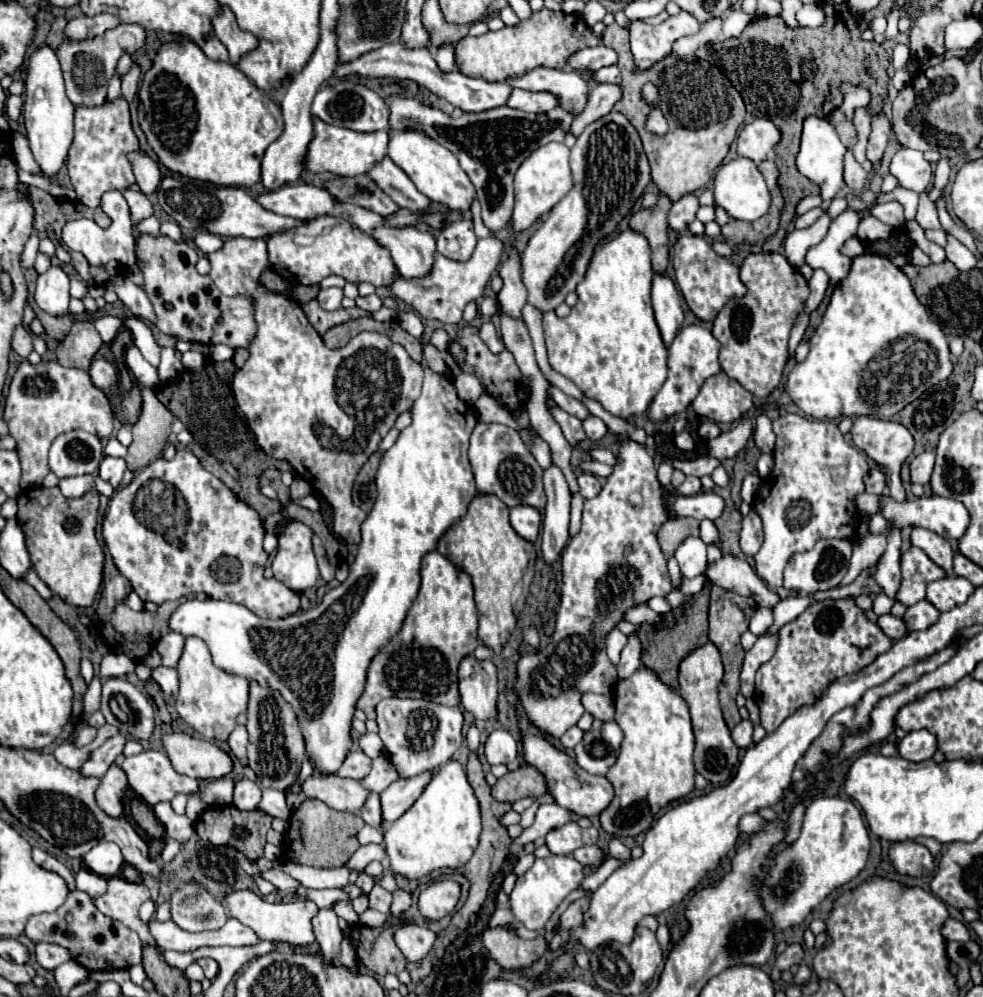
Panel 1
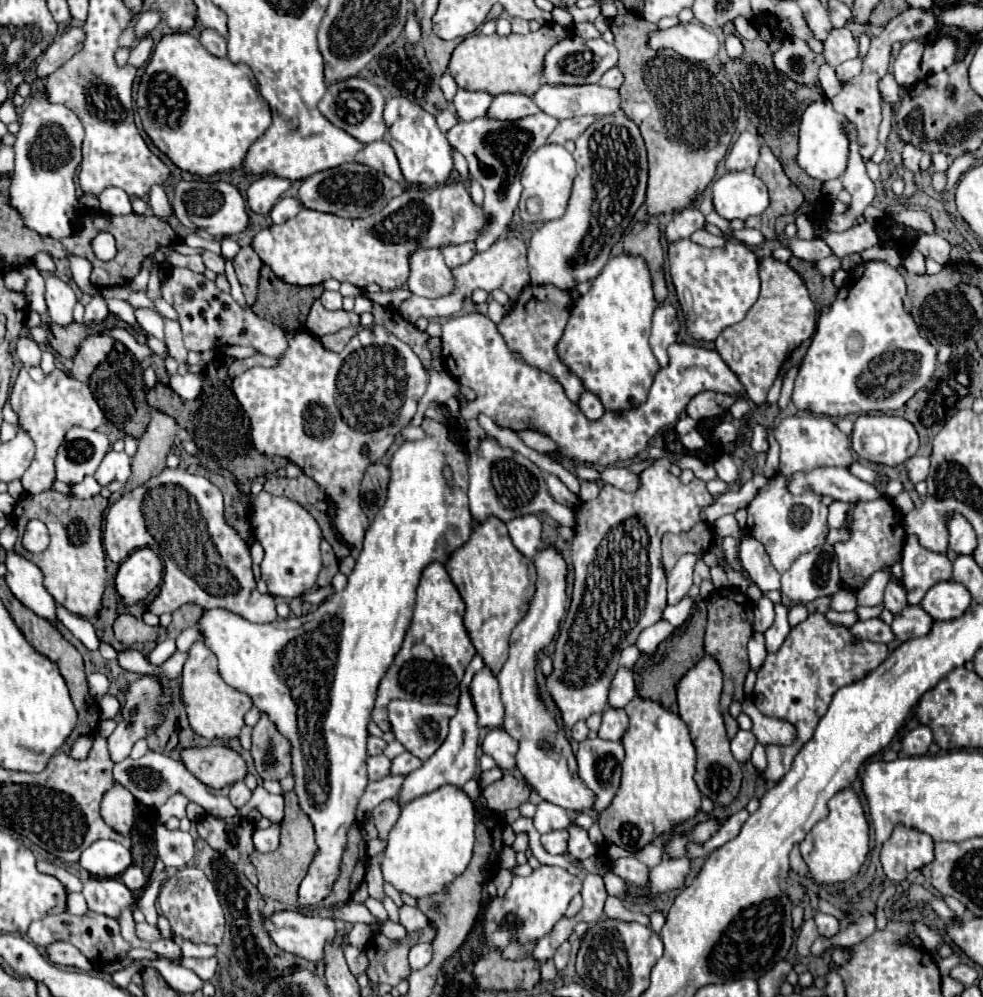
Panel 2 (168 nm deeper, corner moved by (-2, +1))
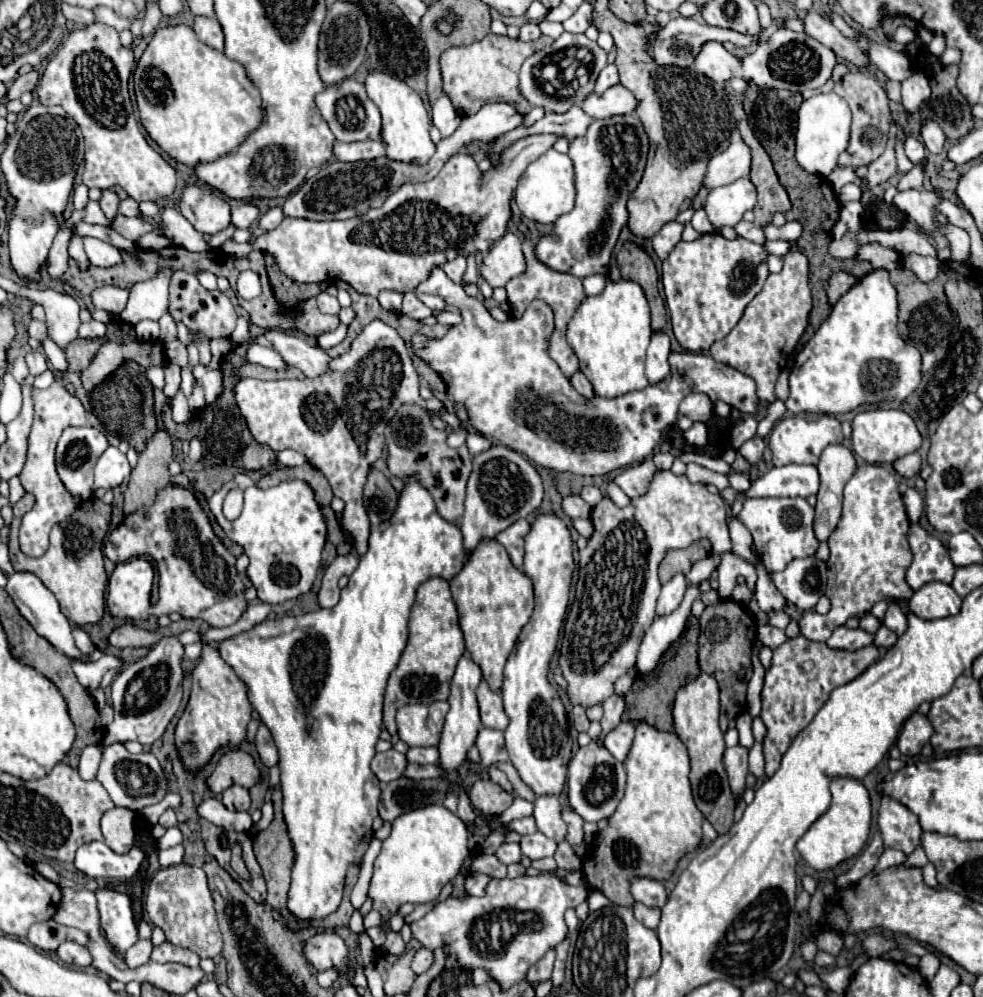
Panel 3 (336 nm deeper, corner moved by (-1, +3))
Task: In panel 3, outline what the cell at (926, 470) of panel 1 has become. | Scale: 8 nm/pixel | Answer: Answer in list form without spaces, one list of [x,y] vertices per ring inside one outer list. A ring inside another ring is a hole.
[[[912,452],[912,454],[906,454],[900,460],[896,460],[894,462],[894,470],[900,476],[904,476],[904,478],[914,478],[920,472],[920,462],[922,462],[920,460],[920,454],[918,452]]]

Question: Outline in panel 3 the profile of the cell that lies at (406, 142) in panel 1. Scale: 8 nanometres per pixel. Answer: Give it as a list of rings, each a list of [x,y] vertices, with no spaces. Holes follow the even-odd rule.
[[[370,70],[364,80],[368,98],[378,106],[382,114],[382,142],[386,146],[386,156],[400,162],[428,162],[428,158],[434,154],[434,142],[430,140],[430,116],[424,108],[422,98],[408,88],[402,80],[396,80],[394,76],[388,76],[386,72]]]

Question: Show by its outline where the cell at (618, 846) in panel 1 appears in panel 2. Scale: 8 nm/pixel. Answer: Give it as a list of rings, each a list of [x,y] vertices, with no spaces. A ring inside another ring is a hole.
[[[627,856],[627,858],[613,860],[611,862],[611,872],[615,872],[623,880],[635,884],[637,888],[645,888],[647,886],[649,868],[645,864],[641,864],[635,856]]]

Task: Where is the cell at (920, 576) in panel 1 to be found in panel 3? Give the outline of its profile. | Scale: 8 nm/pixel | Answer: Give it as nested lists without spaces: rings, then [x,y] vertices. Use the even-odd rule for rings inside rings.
[[[920,524],[910,526],[908,540],[914,554],[914,560],[906,572],[906,580],[910,588],[916,592],[932,580],[950,584],[956,566],[952,564],[944,544],[930,532],[926,532]]]

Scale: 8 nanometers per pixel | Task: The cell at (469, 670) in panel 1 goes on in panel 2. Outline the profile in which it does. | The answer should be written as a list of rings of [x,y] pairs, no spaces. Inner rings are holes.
[[[487,666],[473,676],[469,684],[469,696],[479,716],[479,726],[497,728],[503,724],[503,704],[499,698],[499,682],[497,682],[497,676]]]

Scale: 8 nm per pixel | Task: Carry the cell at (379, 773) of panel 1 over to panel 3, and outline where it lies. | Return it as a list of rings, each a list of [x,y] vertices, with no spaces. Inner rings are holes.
[[[426,746],[426,748],[410,748],[408,750],[408,760],[412,764],[436,764],[440,754],[436,746]]]

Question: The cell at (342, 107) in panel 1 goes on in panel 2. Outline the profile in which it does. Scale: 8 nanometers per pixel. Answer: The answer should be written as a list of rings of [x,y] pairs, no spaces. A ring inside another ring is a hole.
[[[359,76],[341,80],[341,82],[333,82],[319,102],[319,112],[331,124],[349,132],[363,144],[383,140],[385,130],[387,130],[385,120],[383,120],[383,108],[385,108],[385,96],[373,84],[369,84],[367,80],[363,80]]]

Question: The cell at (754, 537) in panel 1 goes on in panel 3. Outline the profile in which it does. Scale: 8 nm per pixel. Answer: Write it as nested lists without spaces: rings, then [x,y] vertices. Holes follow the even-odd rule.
[[[762,564],[756,566],[758,572],[758,582],[756,582],[756,602],[764,612],[782,612],[786,606],[784,596],[780,596],[780,592],[776,590],[776,586],[770,580],[770,574],[766,572],[766,568]]]

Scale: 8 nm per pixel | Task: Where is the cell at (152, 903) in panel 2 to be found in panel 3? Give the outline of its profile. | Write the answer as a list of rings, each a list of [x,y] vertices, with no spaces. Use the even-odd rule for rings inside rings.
[[[138,940],[128,952],[126,952],[126,964],[130,968],[138,968],[142,964],[146,964],[150,960],[150,952],[152,952],[152,944],[150,940]]]

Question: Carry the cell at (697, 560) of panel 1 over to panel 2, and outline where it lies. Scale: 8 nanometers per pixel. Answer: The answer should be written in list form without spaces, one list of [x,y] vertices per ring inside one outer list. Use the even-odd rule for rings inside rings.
[[[683,554],[679,558],[679,562],[675,564],[675,568],[667,574],[667,590],[669,590],[667,602],[669,604],[681,602],[681,598],[685,598],[687,590],[693,586],[691,576],[693,576],[693,568],[695,568],[697,560],[701,560],[701,556],[697,556],[697,554]]]

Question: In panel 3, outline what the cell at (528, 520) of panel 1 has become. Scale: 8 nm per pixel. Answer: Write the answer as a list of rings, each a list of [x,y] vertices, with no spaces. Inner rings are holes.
[[[518,520],[516,524],[508,526],[504,532],[496,536],[496,542],[502,544],[516,568],[522,568],[522,558],[524,558],[524,536],[530,530],[530,522]]]

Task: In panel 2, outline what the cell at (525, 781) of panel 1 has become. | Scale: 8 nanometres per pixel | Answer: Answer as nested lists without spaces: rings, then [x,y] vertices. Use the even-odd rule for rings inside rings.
[[[505,772],[501,780],[483,788],[483,796],[493,812],[505,812],[527,802],[531,796],[531,786],[523,778],[515,778],[513,774]]]

